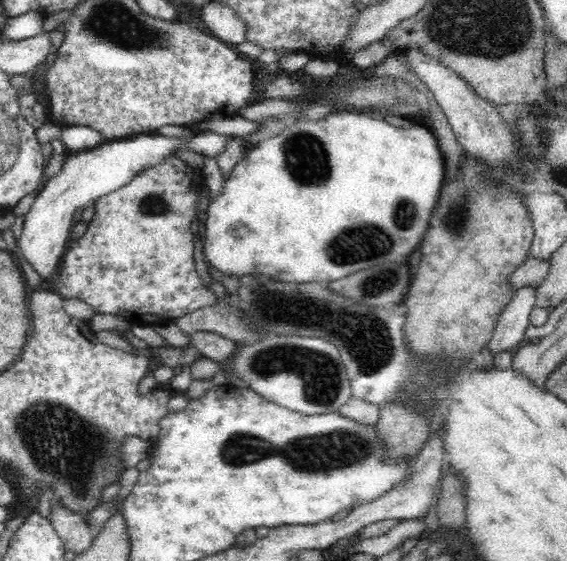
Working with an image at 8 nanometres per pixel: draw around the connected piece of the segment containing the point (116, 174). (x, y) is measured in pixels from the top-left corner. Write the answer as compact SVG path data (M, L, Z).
M209 130L193 134L184 140L156 132L103 144L67 157L61 171L45 183L39 195L35 197L31 209L27 211L19 239L20 251L39 277L51 277L51 273L57 271L63 250L70 244L73 227L71 219L78 216L75 211L82 211L85 207L91 206L97 196L114 191L128 182L135 172L152 166L167 156L175 155L177 151L189 149L197 155L217 159L217 155L225 151L226 143L227 135L219 135Z

